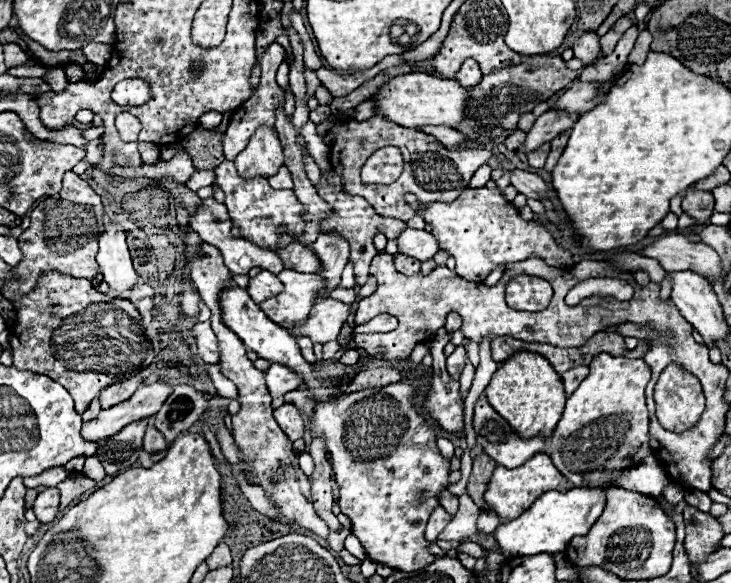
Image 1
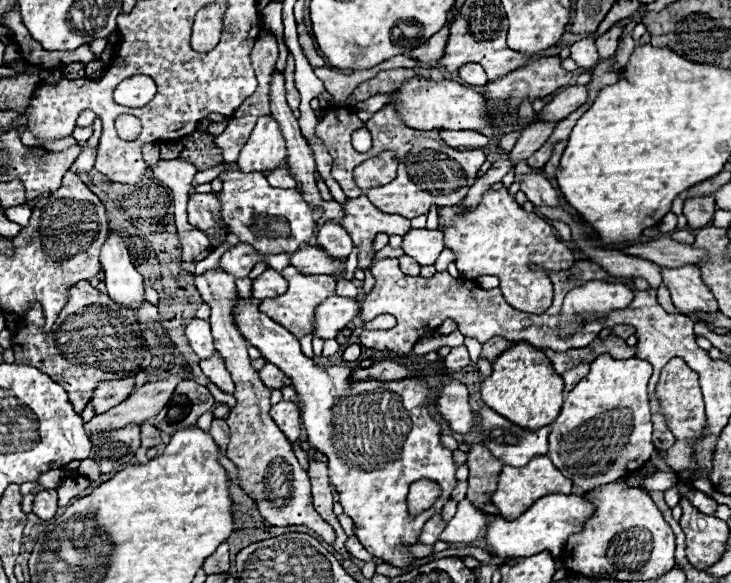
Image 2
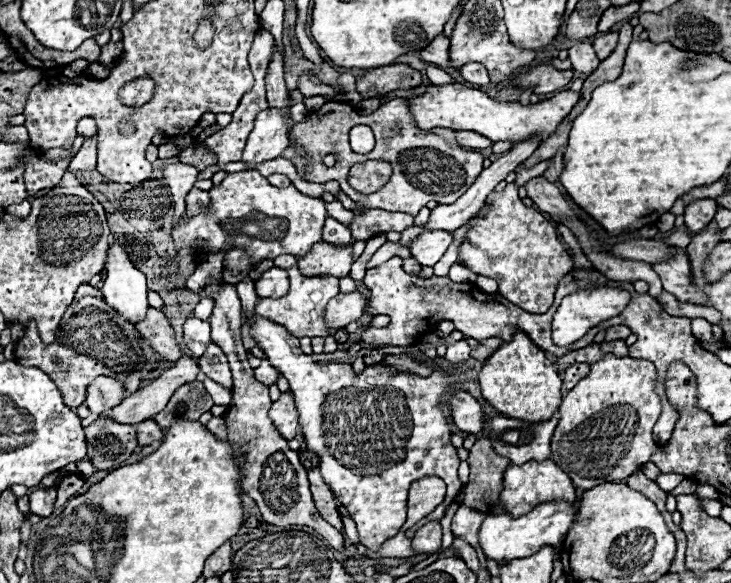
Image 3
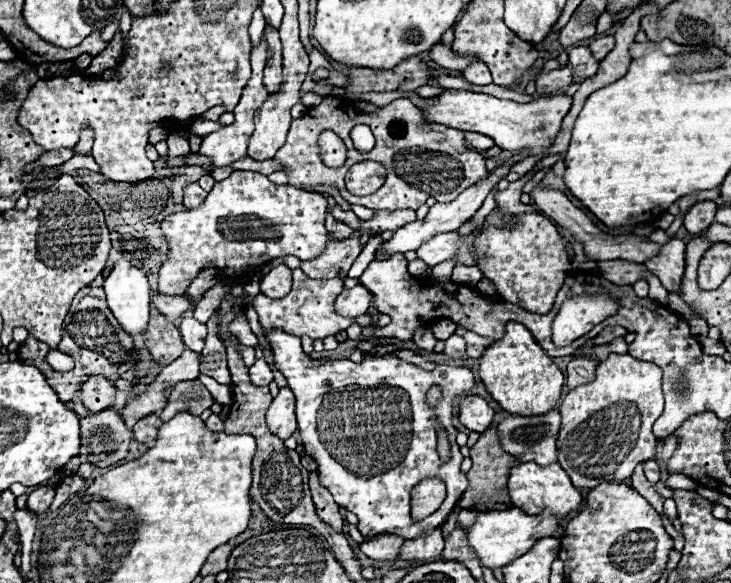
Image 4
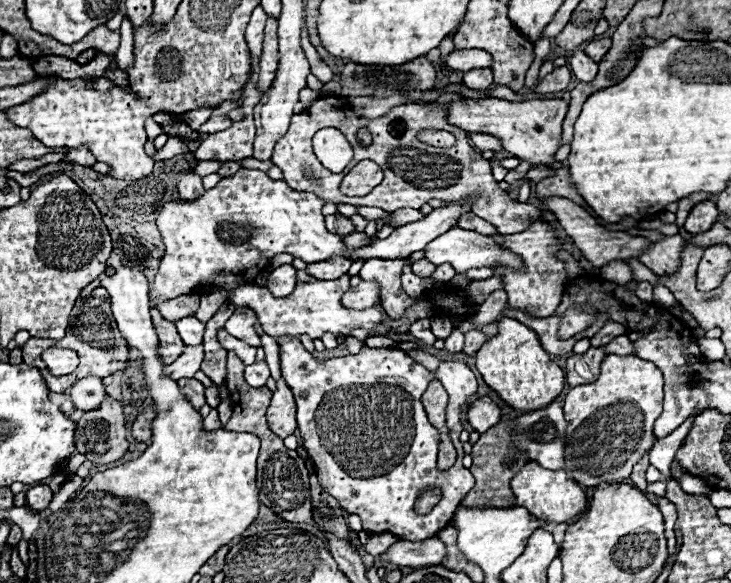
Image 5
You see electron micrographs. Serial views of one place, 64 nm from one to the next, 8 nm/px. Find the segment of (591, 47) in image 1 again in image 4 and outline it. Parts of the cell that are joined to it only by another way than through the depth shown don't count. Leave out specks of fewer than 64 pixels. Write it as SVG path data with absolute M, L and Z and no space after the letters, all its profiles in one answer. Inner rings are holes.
M574 46L574 48L570 48L568 56L570 56L568 62L570 62L570 66L572 66L572 70L574 70L576 76L590 78L590 76L596 74L598 60L590 54L588 46Z

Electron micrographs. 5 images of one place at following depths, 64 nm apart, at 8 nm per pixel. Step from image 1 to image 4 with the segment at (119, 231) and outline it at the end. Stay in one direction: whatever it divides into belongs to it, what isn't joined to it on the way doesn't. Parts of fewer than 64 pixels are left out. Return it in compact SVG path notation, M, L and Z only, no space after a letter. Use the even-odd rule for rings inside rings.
M120 258L106 276L102 288L120 326L134 338L144 334L150 308L150 286L146 274L134 268L126 258Z

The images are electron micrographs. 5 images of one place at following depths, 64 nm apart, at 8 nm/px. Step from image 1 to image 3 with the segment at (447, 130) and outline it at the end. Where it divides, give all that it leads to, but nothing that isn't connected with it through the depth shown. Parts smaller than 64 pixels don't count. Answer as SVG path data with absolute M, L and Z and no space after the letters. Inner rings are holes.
M456 132L456 142L464 148L474 148L474 150L482 150L482 148L490 148L492 142L476 132Z

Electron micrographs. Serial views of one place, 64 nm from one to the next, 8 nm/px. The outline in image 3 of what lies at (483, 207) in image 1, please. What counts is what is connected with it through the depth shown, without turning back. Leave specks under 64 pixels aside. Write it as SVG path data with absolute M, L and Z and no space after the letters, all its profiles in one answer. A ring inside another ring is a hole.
M508 184L502 192L490 192L486 198L486 204L490 204L490 210L486 214L482 214L482 210L468 222L470 230L468 236L464 238L464 242L460 244L458 250L458 262L472 270L474 274L482 274L482 276L490 276L494 280L498 280L500 288L498 292L514 302L518 308L530 312L530 314L544 314L554 300L554 292L558 282L562 280L562 276L566 276L572 270L572 256L568 252L568 248L560 242L556 228L552 226L550 220L546 220L540 212L526 208L522 204L522 200L518 198L518 188L514 184Z

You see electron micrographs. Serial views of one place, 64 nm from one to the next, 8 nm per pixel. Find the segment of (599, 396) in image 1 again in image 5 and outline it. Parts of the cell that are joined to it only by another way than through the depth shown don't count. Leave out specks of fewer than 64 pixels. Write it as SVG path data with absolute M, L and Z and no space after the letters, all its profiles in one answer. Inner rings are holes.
M608 354L602 360L596 382L572 388L564 398L566 446L564 462L568 474L584 488L602 482L620 482L630 476L632 466L650 452L656 442L654 420L662 414L662 372L638 356Z

